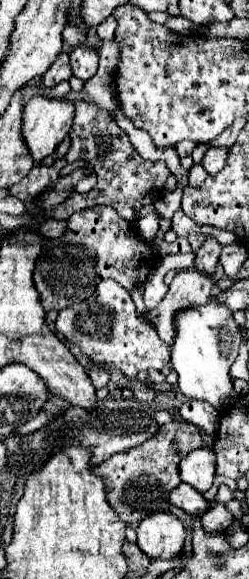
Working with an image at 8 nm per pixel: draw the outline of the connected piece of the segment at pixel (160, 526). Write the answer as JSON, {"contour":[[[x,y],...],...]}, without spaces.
{"contour":[[[154,513],[136,527],[136,545],[152,559],[168,559],[180,553],[186,531],[182,521],[172,513]]]}

